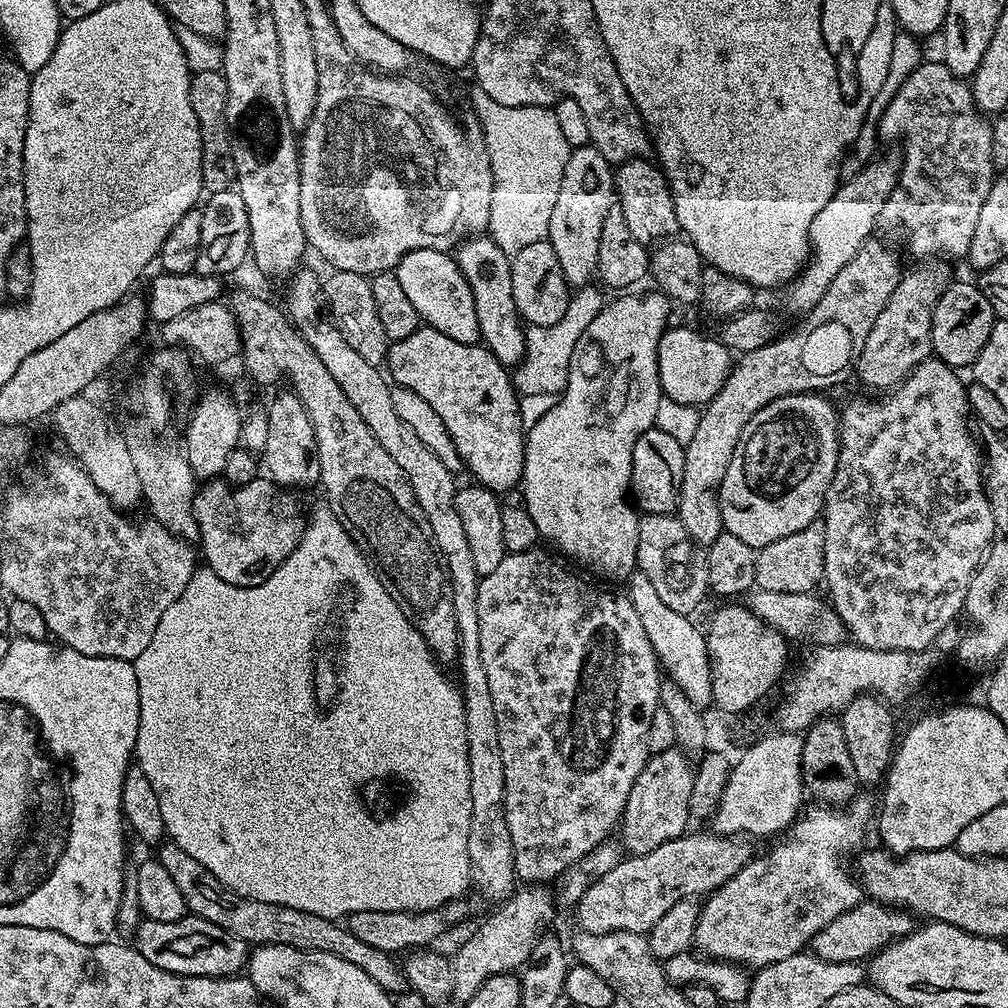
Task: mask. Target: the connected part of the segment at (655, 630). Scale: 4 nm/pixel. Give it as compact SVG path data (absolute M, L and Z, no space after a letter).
M638 570L633 572L627 581L626 595L628 601L638 610L638 618L642 621L642 630L646 630L646 638L650 638L650 646L654 646L656 658L660 661L667 679L677 684L678 689L690 698L697 706L712 704L712 675L708 661L708 642L703 631L700 632L691 624L689 617L678 610L670 610L666 602L662 602L658 590Z

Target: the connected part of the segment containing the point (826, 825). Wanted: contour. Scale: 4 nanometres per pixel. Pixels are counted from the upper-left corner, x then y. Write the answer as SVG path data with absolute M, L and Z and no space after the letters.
M860 794L856 799L841 808L831 806L817 807L810 809L808 816L806 812L806 814L801 815L792 823L792 827L783 833L782 839L784 841L781 844L774 845L769 852L764 852L761 856L760 853L753 855L752 859L748 861L748 864L742 866L742 870L738 870L738 874L734 874L734 878L730 878L721 888L717 888L715 892L711 893L703 901L700 909L700 917L698 918L698 926L696 927L696 939L694 941L695 947L703 955L714 960L722 960L729 964L738 964L741 966L751 966L753 969L759 970L765 968L768 964L782 962L782 958L790 958L796 952L801 951L805 945L811 942L814 934L818 934L818 930L822 930L826 926L826 922L834 922L834 918L838 918L838 914L842 914L846 910L850 910L860 904L862 899L862 885L853 873L852 876L848 873L848 868L844 865L844 859L848 856L848 848L857 847L856 849L859 849L861 847L859 844L863 842L864 835L868 832L868 819L871 816L873 819L874 816L874 804L872 808L871 798L865 796L865 794Z

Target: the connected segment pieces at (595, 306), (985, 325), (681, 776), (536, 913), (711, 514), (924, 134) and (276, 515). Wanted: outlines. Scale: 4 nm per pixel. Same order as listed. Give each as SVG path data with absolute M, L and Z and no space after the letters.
M589 282L577 289L569 299L566 314L562 314L559 322L554 326L531 326L524 333L524 357L515 365L511 373L512 383L520 396L530 394L550 394L559 397L566 382L570 378L570 358L574 354L574 346L578 346L578 338L598 318L606 303L595 283Z
M953 282L938 298L938 306L934 310L932 323L932 351L935 359L948 364L951 368L963 370L964 367L975 365L978 354L982 354L982 346L990 338L990 330L997 322L994 306L977 288L975 283L959 284Z
M680 748L649 755L642 766L642 774L638 774L631 787L630 798L624 807L624 819L618 836L621 836L619 839L625 853L641 856L656 850L663 842L685 835L692 818L689 804L694 778L693 761Z
M529 884L517 887L516 891L499 905L493 916L488 916L480 924L480 929L451 957L453 990L451 999L463 1006L467 1000L478 994L478 986L486 978L503 972L509 974L523 969L530 954L545 931L544 919L552 912L551 887L542 884Z
M700 418L694 438L691 439L689 445L684 446L684 469L680 483L678 515L682 526L686 526L690 538L694 538L696 543L701 546L712 544L714 538L718 538L725 532L720 509L720 487L722 478L726 474L726 466L730 466L734 446L738 446L738 438L742 434L742 430L746 430L746 422L750 422L750 418Z
M924 62L902 82L901 88L886 106L879 123L879 135L885 140L904 136L904 160L899 161L900 182L892 191L888 206L884 209L883 223L900 224L908 252L920 262L929 258L967 257L970 240L978 227L978 214L982 214L982 202L990 194L994 179L990 138L992 125L987 115L976 111L971 87L943 62Z
M213 478L201 483L196 490L196 497L192 503L194 518L198 522L202 548L203 563L222 582L230 582L230 586L258 586L290 558L290 554L298 546L304 533L306 523L306 508L300 505L300 500L295 491L282 488L279 484L272 483L268 478L257 478L248 484L231 485L220 478Z

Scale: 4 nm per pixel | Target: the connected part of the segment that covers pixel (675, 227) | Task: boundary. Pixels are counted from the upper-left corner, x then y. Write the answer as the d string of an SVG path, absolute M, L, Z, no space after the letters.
M637 158L628 160L615 169L616 200L626 223L630 226L630 234L638 238L645 246L655 246L680 232L678 214L674 210L674 198L668 185L668 179L651 159Z

